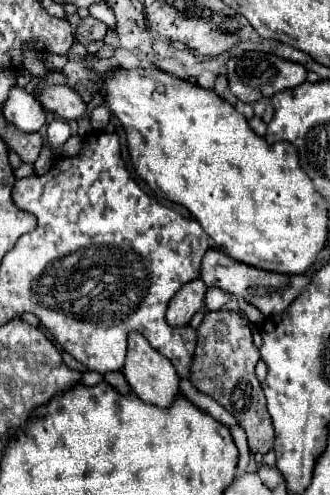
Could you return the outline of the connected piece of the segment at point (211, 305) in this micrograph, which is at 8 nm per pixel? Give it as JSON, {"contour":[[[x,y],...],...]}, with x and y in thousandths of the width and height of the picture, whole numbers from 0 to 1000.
{"contour":[[[633,580],[627,584],[627,596],[621,596],[627,624],[658,628],[658,624],[670,624],[688,612],[688,604],[694,604],[694,592],[682,592],[676,584],[664,584],[664,580]]]}

